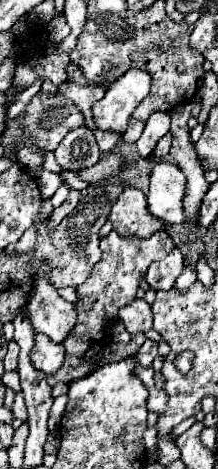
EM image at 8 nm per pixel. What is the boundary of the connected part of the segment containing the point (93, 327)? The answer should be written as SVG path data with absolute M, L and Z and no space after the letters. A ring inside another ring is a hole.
M111 232L109 236L101 238L101 252L103 252L101 260L93 266L89 278L75 288L79 296L79 302L75 304L77 322L69 332L69 336L63 340L65 346L63 366L55 374L47 376L49 386L55 386L57 382L73 382L91 372L97 358L103 354L105 344L109 342L103 332L103 322L117 318L117 310L125 306L129 298L135 298L135 292L139 288L139 276L147 272L147 266L151 262L165 258L171 250L173 242L165 232L155 232L147 240L121 238L117 232Z

